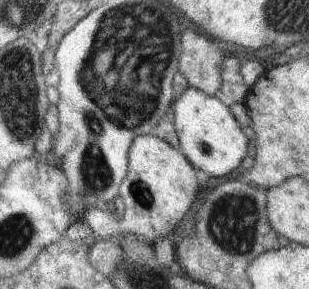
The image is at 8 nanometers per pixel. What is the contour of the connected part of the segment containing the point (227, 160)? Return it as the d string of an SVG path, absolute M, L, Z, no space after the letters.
M194 87L175 99L172 106L174 126L181 142L181 151L197 172L204 171L211 178L224 178L238 170L248 156L248 138L242 132L238 120L228 108L229 101L224 96L213 97Z

